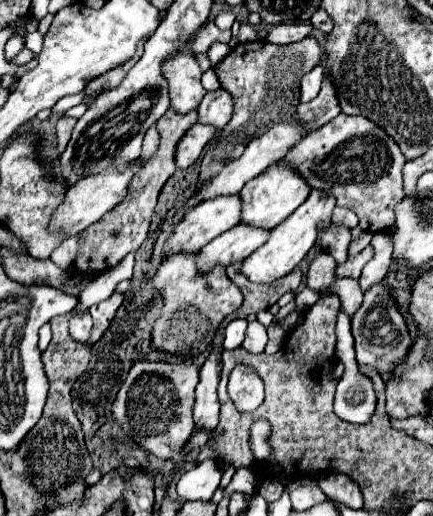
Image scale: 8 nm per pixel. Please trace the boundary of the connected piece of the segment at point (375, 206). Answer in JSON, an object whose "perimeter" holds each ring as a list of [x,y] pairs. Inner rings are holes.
{"perimeter":[[[339,114],[319,132],[307,134],[283,160],[293,164],[311,188],[333,194],[337,206],[353,210],[363,230],[387,232],[395,224],[395,206],[405,198],[401,178],[405,156],[395,140],[365,116]]]}

